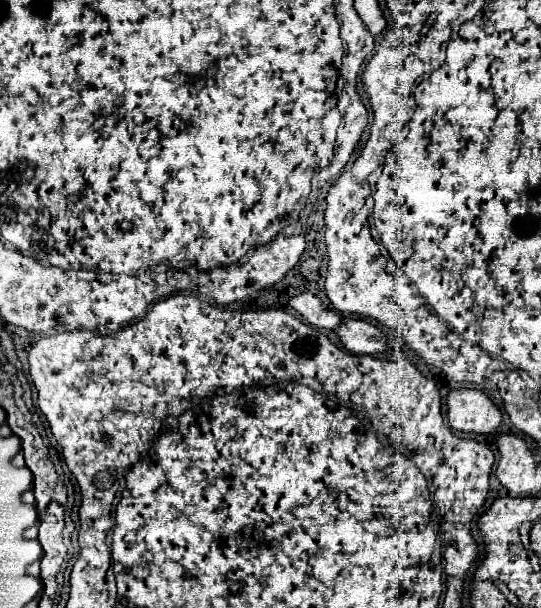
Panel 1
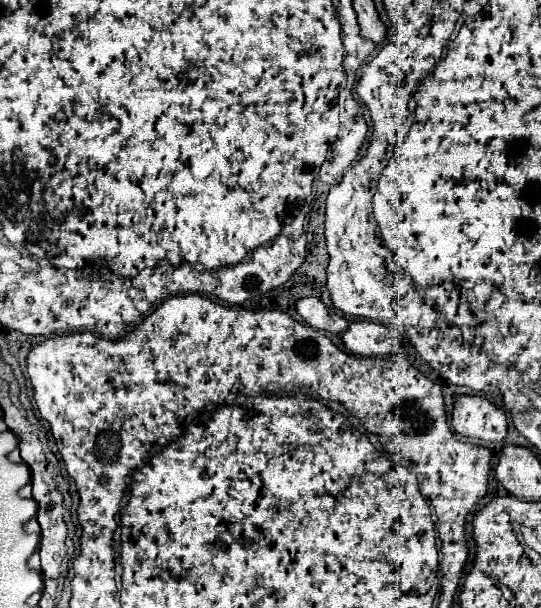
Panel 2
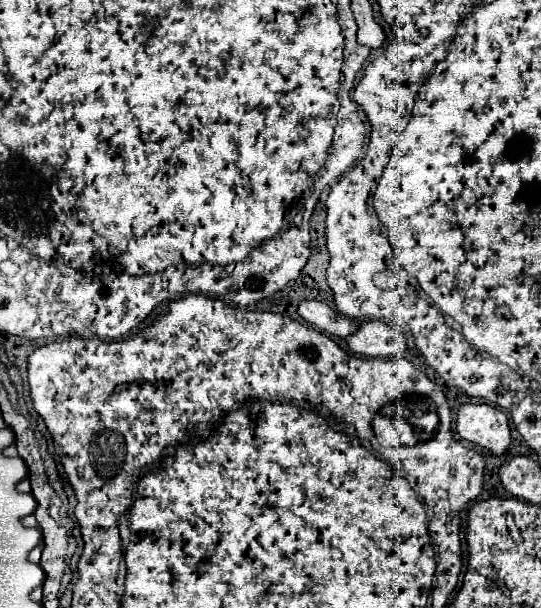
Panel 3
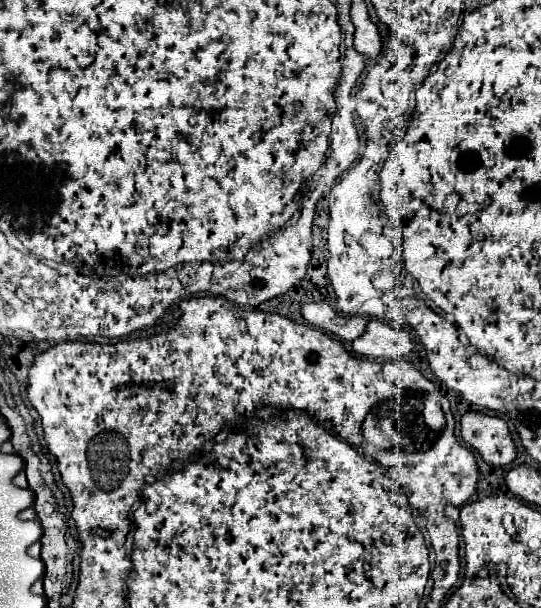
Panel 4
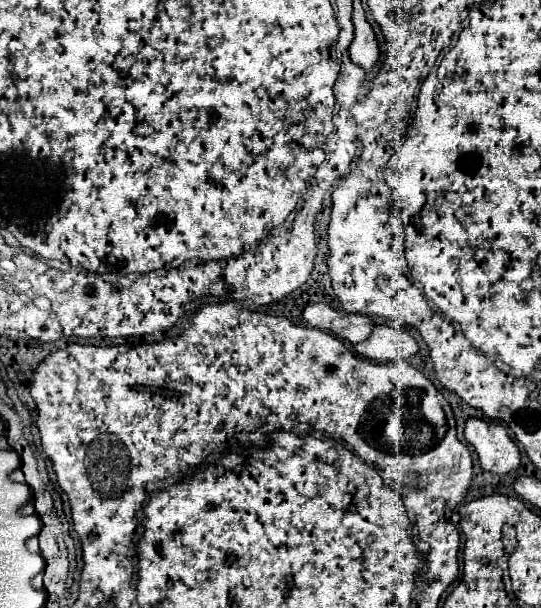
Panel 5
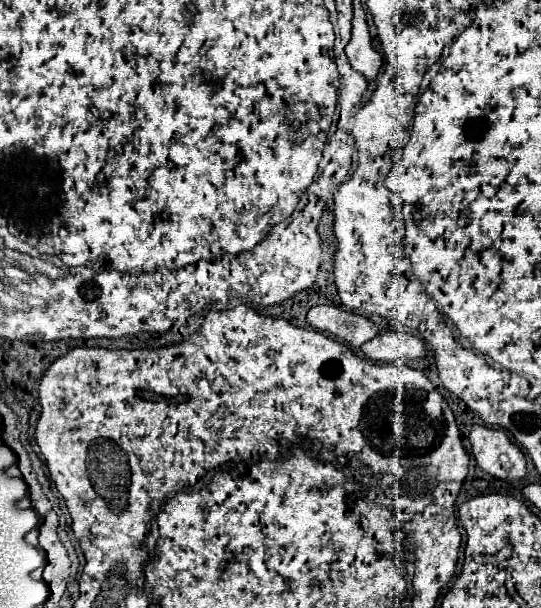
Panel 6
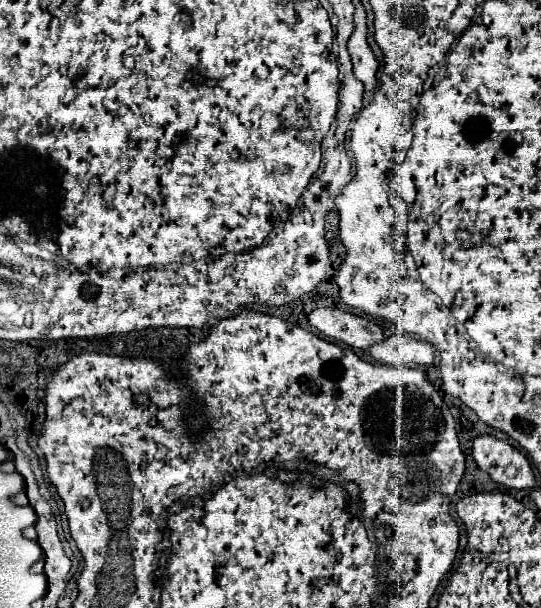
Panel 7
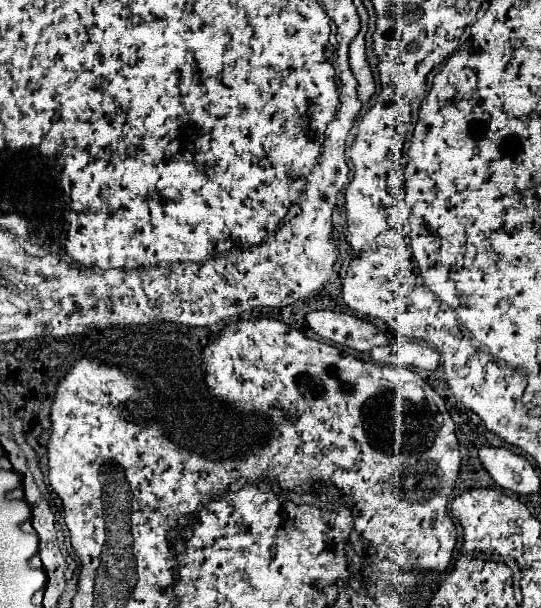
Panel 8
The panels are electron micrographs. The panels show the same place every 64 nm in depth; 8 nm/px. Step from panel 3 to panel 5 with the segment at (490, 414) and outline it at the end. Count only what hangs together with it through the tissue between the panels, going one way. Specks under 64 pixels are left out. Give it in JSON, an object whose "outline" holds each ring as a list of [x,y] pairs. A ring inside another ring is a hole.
{"outline":[[[468,418],[466,426],[464,426],[464,438],[474,446],[478,458],[480,458],[480,466],[484,470],[496,472],[496,474],[508,474],[512,470],[516,470],[520,466],[520,450],[518,446],[510,440],[506,428],[494,420],[488,418]]]}

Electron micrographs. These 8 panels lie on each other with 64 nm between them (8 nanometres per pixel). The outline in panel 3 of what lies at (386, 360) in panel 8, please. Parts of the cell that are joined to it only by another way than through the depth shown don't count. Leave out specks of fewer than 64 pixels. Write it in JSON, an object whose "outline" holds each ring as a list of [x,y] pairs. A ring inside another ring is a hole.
{"outline":[[[380,320],[360,322],[356,332],[346,336],[346,344],[356,356],[368,358],[392,358],[406,352],[406,336]]]}

